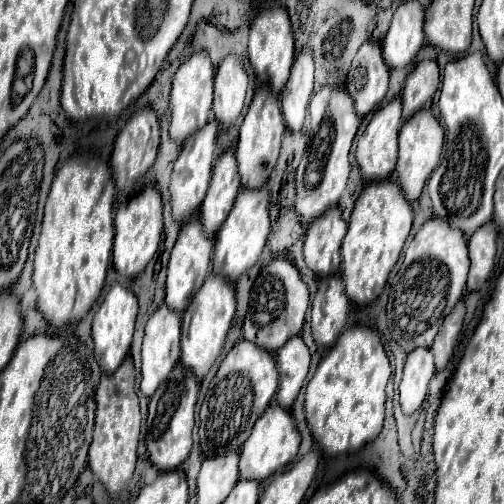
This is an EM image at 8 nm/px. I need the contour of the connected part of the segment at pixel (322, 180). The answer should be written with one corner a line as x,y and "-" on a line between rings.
326,86
316,92
310,100
310,138
306,144
304,158
296,172
296,204
294,210
300,218
310,224
322,216
328,208
334,208
346,190
350,162
348,152
358,132
360,118
354,110
350,94
342,86

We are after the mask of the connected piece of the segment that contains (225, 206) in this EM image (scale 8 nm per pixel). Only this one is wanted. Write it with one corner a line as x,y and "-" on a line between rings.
228,150
214,164
210,188
200,206
200,220
210,238
216,236
222,222
230,214
238,190
240,190
240,178
238,178
236,154
234,150

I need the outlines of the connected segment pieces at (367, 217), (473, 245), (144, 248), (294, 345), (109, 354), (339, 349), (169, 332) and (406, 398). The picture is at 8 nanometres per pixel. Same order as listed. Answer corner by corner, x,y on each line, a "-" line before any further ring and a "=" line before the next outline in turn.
392,180
372,182
364,188
350,216
350,228
342,242
342,278
346,296
358,304
366,306
374,302
388,280
390,270
400,258
402,246
412,228
412,206
398,190
=
488,222
482,226
482,230
476,230
468,240
470,250
470,276
468,276
468,290
478,290
488,280
492,268
494,268
494,256
496,256
496,226
494,222
=
152,186
144,188
138,196
134,196
130,202
120,204
118,212
116,212
116,238
114,238
114,252
112,252
112,260
114,260
114,268
122,274
122,276
138,276
146,264
154,258
158,246
160,246
160,238
162,238
162,200
160,200
160,192
=
302,336
290,338
280,350
278,350
278,372
280,372
280,388
276,394
276,400
282,408
290,410
300,388
304,386
304,380
308,376
310,368
310,352
304,344
=
114,284
108,290
108,294
104,296
104,302
100,304
100,310
94,314
94,322
92,322
94,352
96,352
98,364
102,366
104,372
112,374
122,364
122,360
128,356
130,342
134,336
136,316
138,316
138,300
136,300
134,292
124,288
122,284
=
354,326
342,332
342,338
320,360
318,370
306,388
306,422
316,446
336,456
346,450
360,450
372,442
384,422
386,384
390,378
390,362
380,342
378,332
366,326
=
162,304
148,320
142,344
140,390
150,398
180,358
180,314
=
418,348
408,354
400,380
400,406
404,414
414,414
426,398
428,382
434,376
434,358
428,348

